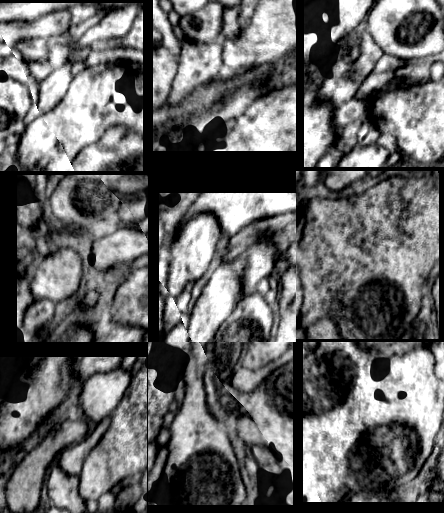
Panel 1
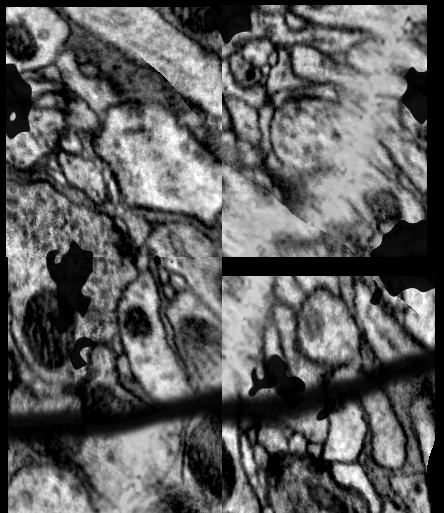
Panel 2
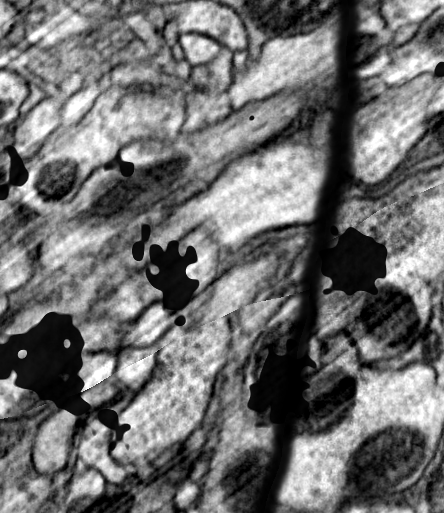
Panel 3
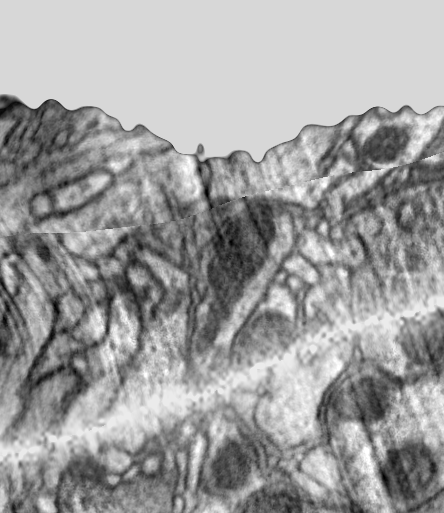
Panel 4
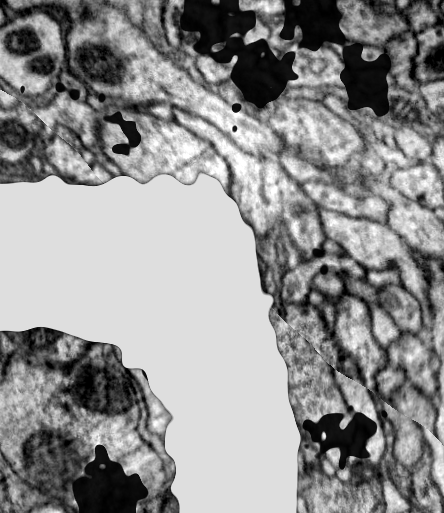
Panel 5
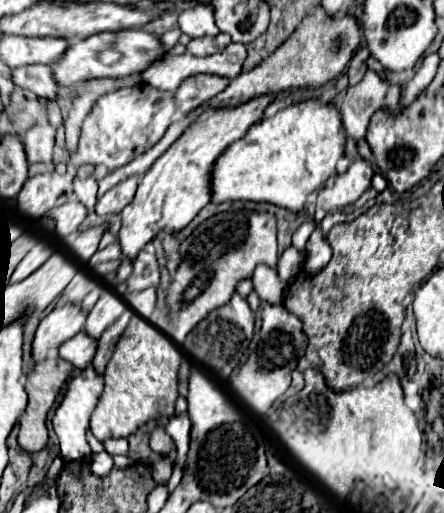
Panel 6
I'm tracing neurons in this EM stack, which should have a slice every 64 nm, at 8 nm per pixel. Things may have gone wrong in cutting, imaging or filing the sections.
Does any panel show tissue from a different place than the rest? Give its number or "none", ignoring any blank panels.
none

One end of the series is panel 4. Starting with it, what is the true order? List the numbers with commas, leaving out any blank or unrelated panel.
4, 5, 6, 2, 1, 3

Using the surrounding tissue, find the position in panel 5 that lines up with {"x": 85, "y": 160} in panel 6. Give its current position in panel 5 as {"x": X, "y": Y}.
{"x": 363, "y": 157}

